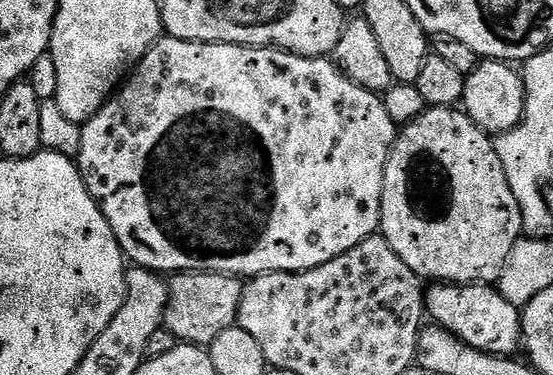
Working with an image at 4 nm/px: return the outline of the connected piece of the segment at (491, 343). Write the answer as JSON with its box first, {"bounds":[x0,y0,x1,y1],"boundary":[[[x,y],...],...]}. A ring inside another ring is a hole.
{"bounds":[426,283,524,357],"boundary":[[[487,283],[429,286],[426,291],[426,311],[433,324],[445,327],[451,335],[457,335],[463,343],[474,349],[487,351],[489,355],[509,357],[515,356],[521,350],[524,338],[520,324],[521,308],[508,301],[495,286]]]}

